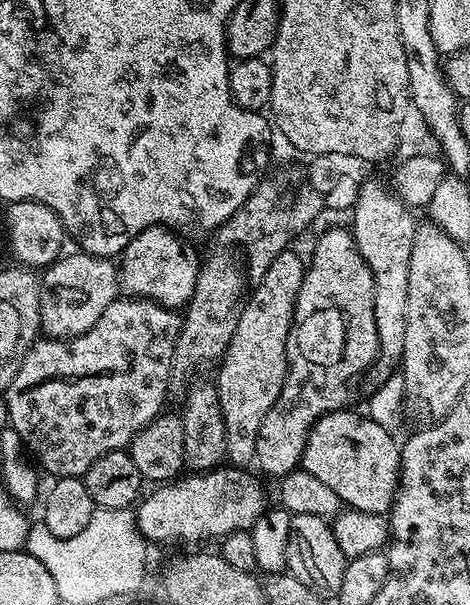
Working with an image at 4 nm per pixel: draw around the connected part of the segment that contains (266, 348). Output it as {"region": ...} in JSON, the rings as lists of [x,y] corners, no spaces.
{"region":[[[294,249],[281,251],[274,258],[264,277],[255,286],[258,288],[254,296],[252,291],[239,310],[236,333],[232,333],[231,341],[234,344],[234,355],[230,355],[230,359],[223,355],[217,368],[216,386],[220,409],[224,413],[224,421],[230,419],[230,427],[234,427],[234,431],[226,434],[226,454],[233,466],[246,469],[251,466],[249,463],[255,462],[256,441],[260,437],[264,417],[268,417],[268,409],[276,405],[276,397],[280,397],[280,389],[284,389],[288,366],[286,342],[290,336],[296,297],[306,276],[306,268],[304,259]]]}

